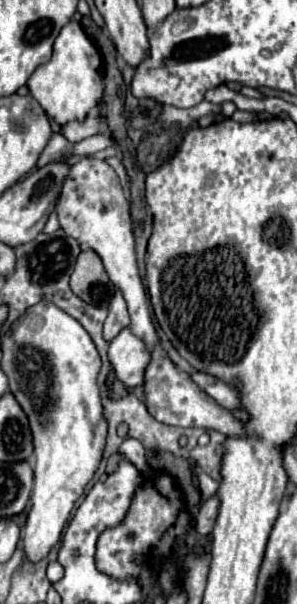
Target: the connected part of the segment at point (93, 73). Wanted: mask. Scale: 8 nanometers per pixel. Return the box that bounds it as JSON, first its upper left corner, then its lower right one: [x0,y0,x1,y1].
[28,20,104,126]

